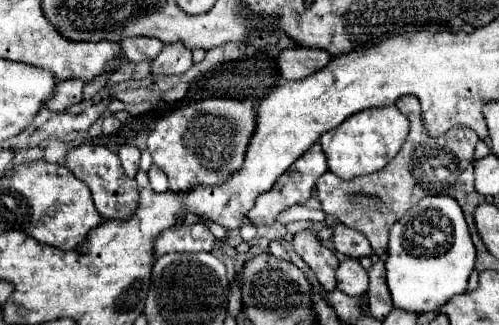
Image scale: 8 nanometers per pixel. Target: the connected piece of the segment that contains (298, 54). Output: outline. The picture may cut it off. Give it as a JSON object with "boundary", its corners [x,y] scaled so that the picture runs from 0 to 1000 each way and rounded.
{"boundary":[[[583,148],[583,154],[567,154],[551,178],[559,228],[575,246],[615,240],[619,228],[655,203],[659,185],[663,172],[635,148]]]}

